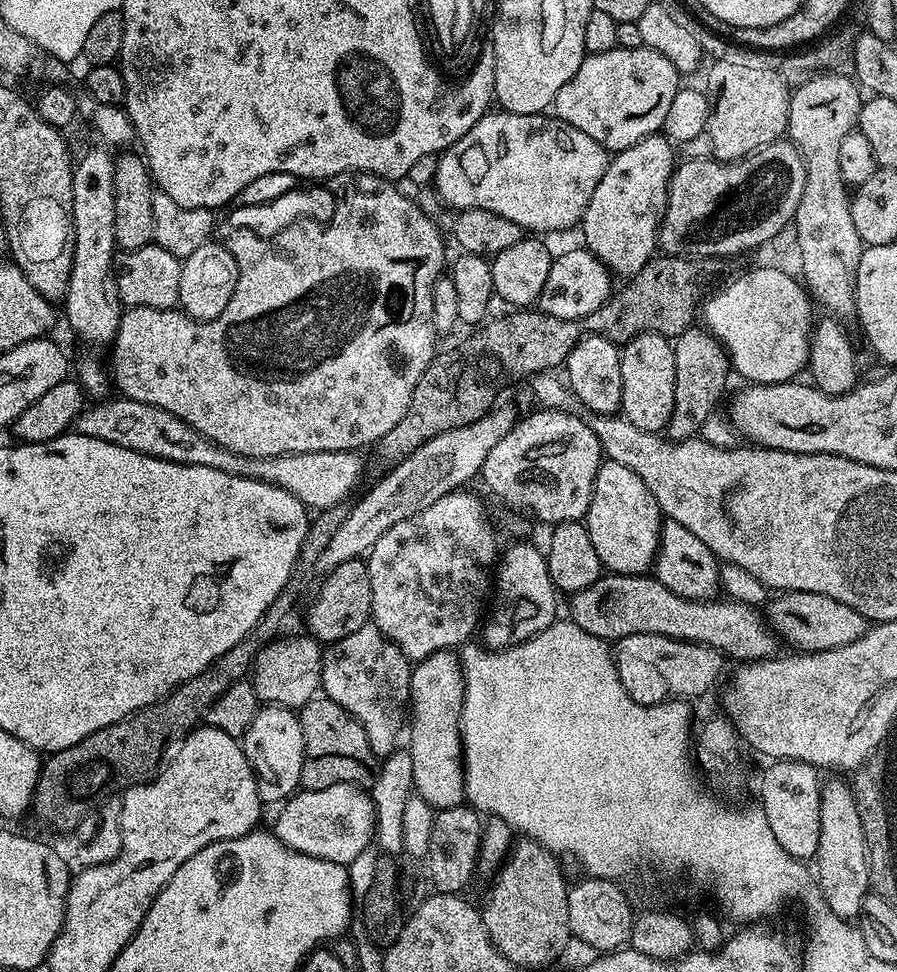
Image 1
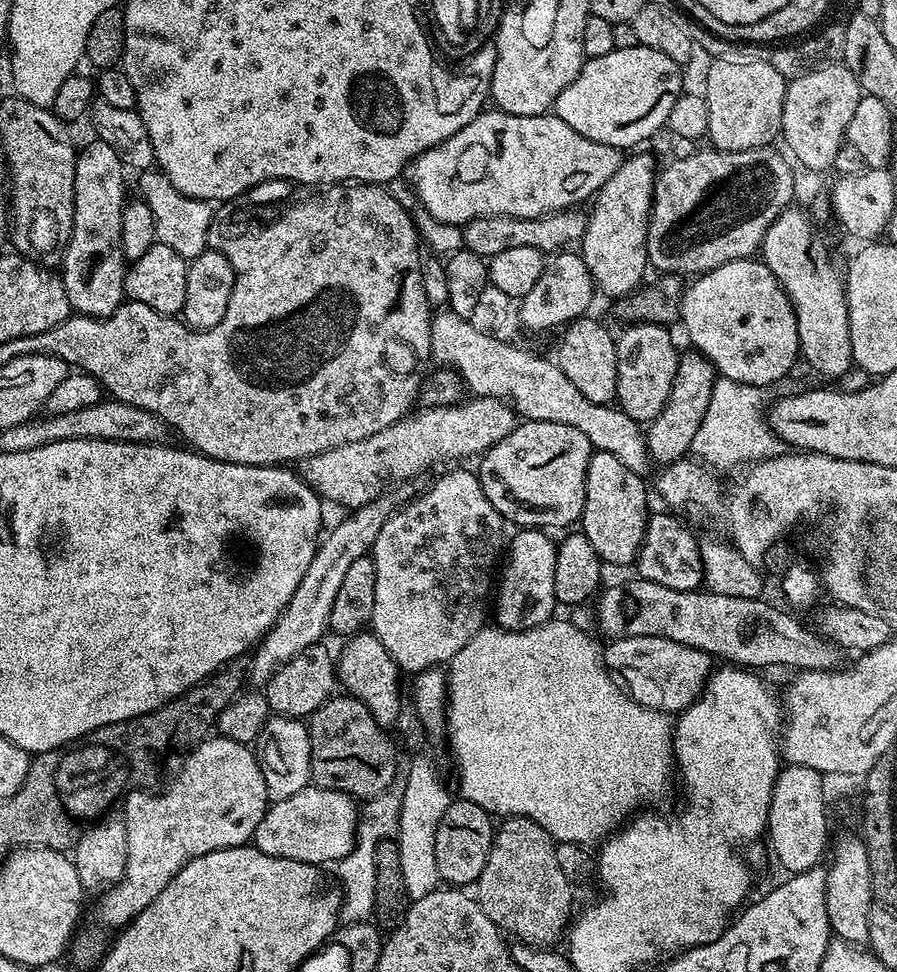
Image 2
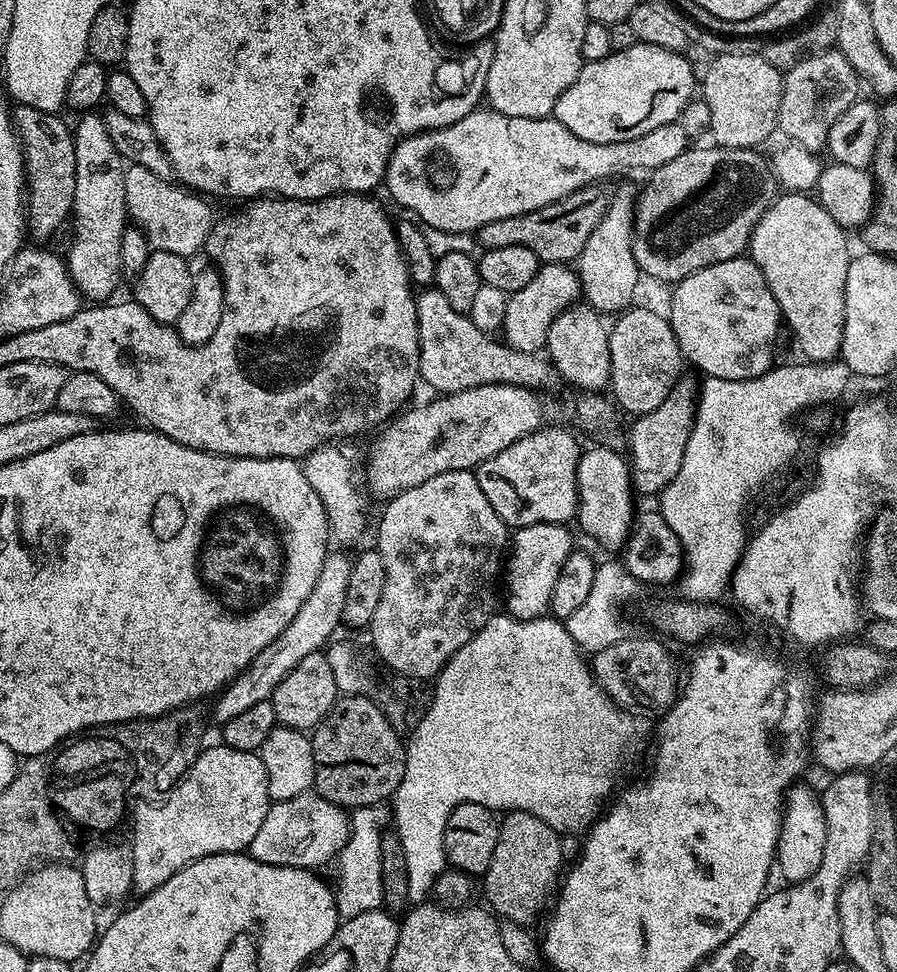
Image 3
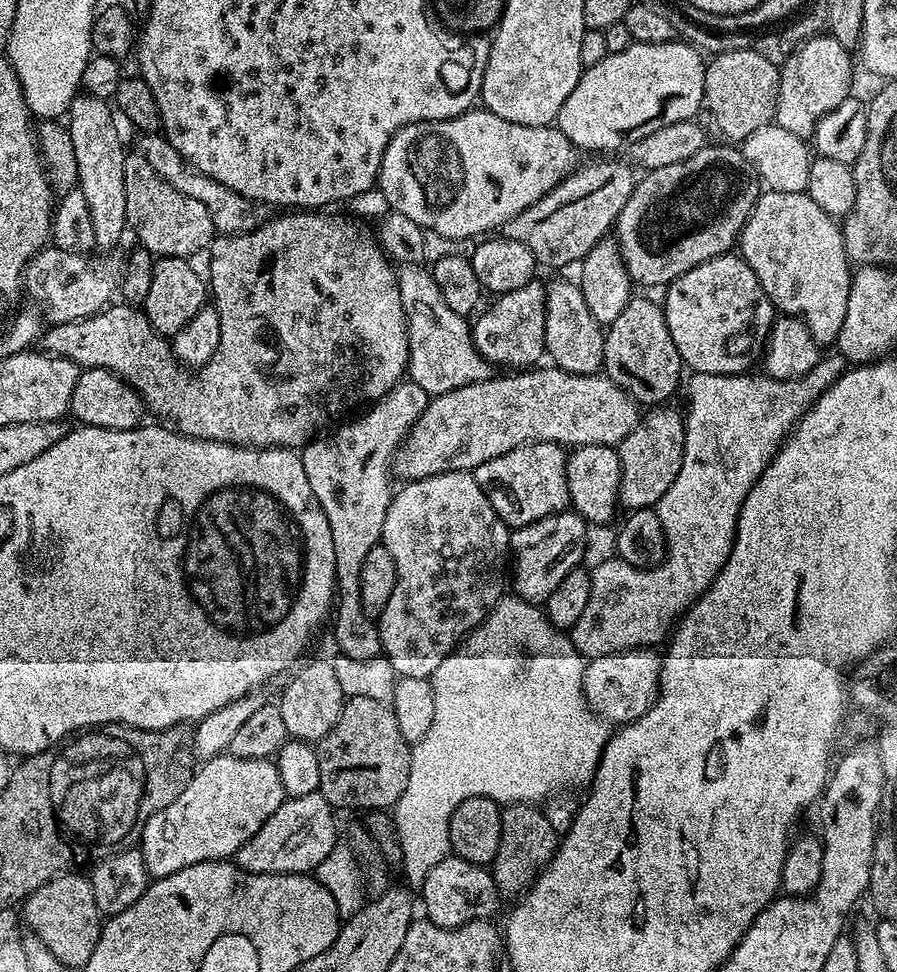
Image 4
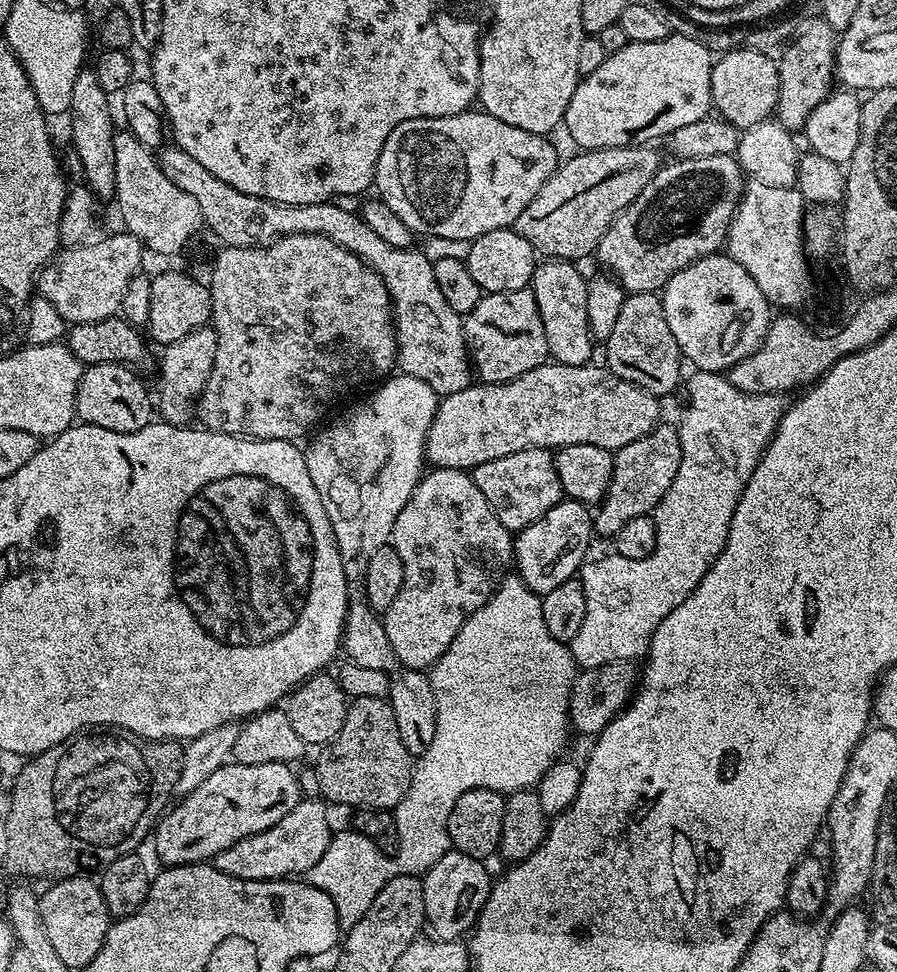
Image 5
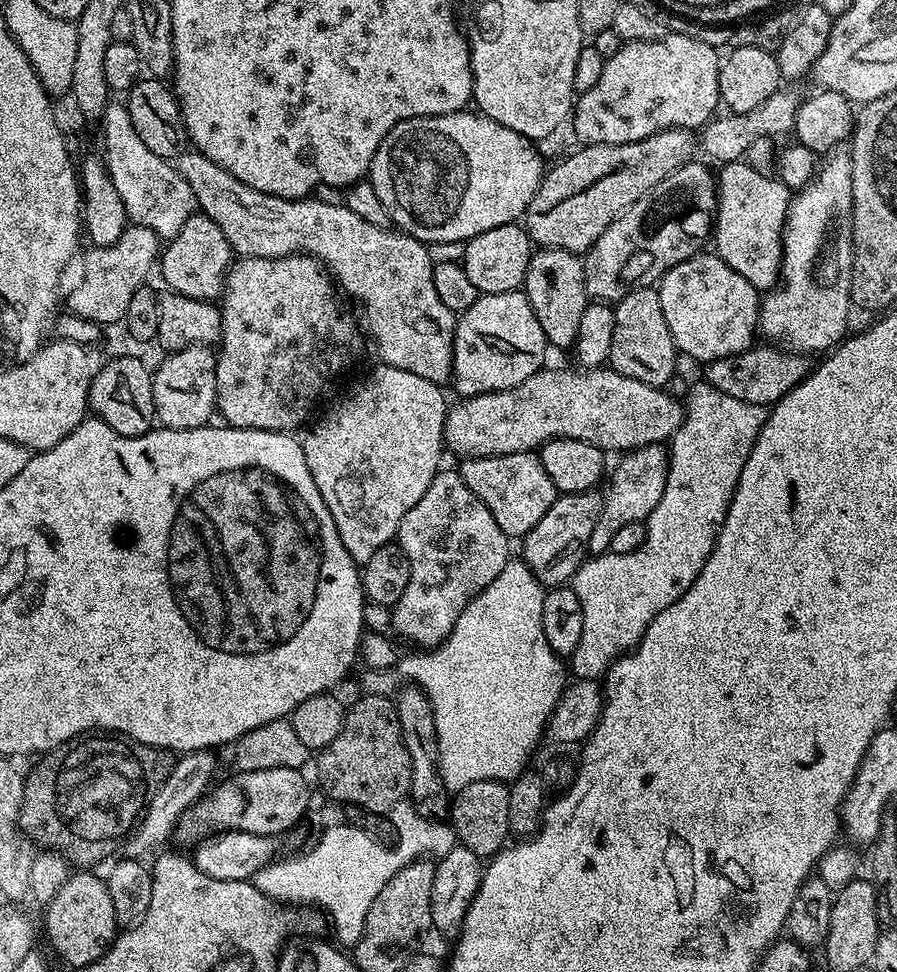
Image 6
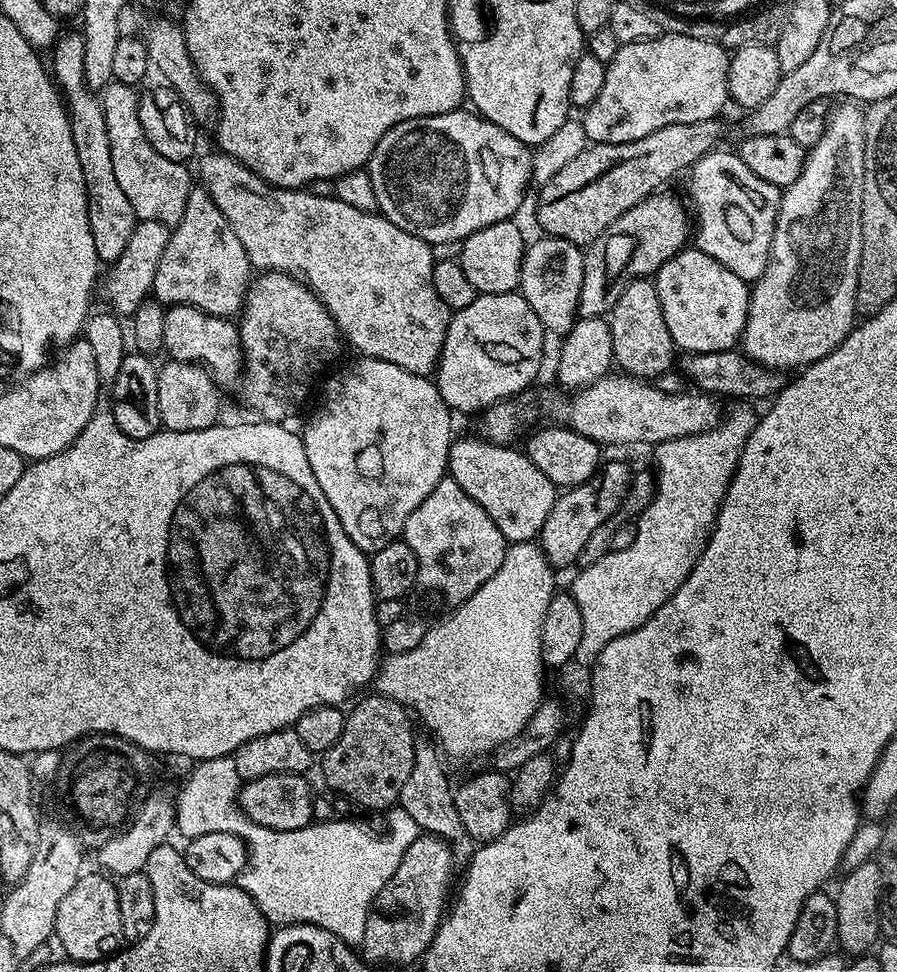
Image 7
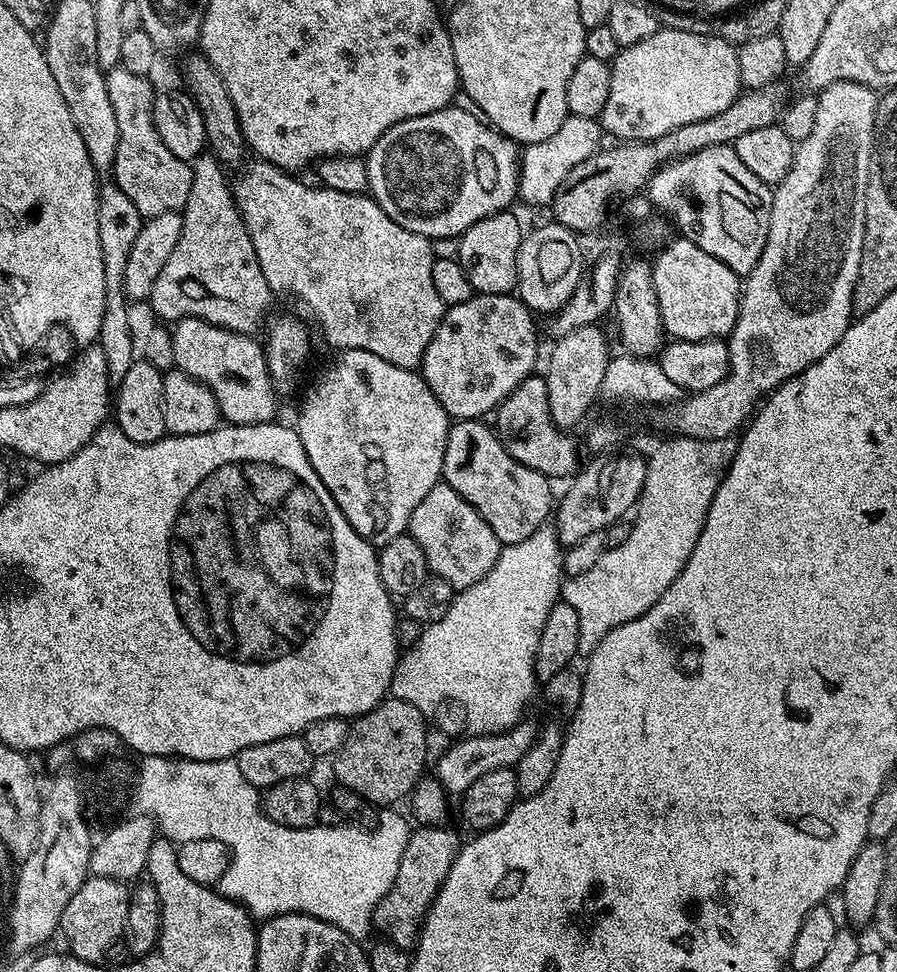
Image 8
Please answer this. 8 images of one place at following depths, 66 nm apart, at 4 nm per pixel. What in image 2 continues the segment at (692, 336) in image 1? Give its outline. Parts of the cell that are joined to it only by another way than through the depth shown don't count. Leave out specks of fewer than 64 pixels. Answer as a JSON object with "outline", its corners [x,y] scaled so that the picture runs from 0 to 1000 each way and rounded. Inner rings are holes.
{"outline":[[[767,360],[759,365],[751,397],[747,397],[747,409],[742,409],[742,418],[738,418],[736,425],[721,433],[718,444],[722,468],[730,476],[732,473],[732,478],[750,477],[770,466],[774,447],[778,447],[778,438],[783,438],[783,430],[787,430],[787,418],[792,418],[792,405],[799,390],[799,381],[785,363]]]}

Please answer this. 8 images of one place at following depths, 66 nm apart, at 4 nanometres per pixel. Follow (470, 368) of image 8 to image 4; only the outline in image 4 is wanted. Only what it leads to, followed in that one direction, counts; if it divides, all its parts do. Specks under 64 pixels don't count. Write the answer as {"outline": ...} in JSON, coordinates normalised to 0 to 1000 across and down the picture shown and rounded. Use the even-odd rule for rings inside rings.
{"outline":[[[593,287],[586,294],[577,298],[559,300],[544,318],[530,326],[525,334],[526,350],[536,366],[550,377],[563,374],[566,381],[584,381],[596,376],[601,366],[608,365],[606,341],[609,340],[609,319],[606,302],[609,296],[601,287]],[[541,320],[541,321],[540,321]],[[540,321],[540,322],[538,322]],[[536,324],[536,325],[535,325]],[[535,325],[535,326],[534,326]],[[598,370],[598,371],[596,371]]]}

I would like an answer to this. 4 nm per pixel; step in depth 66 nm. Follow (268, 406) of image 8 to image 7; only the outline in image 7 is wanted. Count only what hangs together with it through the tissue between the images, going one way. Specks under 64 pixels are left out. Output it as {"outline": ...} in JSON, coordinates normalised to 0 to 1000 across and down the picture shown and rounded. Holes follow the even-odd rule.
{"outline":[[[193,313],[184,320],[185,336],[181,346],[183,348],[182,361],[194,370],[212,372],[213,374],[226,374],[236,384],[236,390],[246,400],[253,401],[269,394],[272,382],[272,357],[268,355],[268,338],[258,328],[230,323],[211,313]]]}

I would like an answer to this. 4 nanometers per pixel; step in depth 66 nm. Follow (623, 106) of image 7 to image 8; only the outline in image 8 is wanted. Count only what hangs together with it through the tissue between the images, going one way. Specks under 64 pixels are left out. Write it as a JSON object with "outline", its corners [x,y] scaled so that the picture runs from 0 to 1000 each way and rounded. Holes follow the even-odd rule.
{"outline":[[[736,29],[725,35],[725,39],[716,39],[716,43],[692,49],[681,68],[680,97],[667,122],[670,133],[677,139],[679,136],[687,146],[732,144],[738,138],[747,138],[747,134],[769,130],[769,126],[796,121],[796,117],[805,117],[827,95],[822,46],[787,35],[765,35],[765,31]]]}

